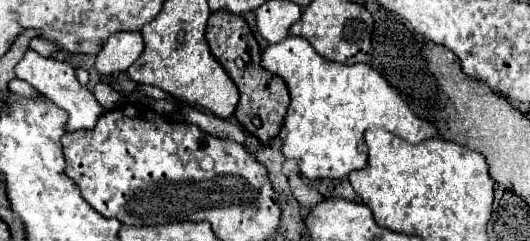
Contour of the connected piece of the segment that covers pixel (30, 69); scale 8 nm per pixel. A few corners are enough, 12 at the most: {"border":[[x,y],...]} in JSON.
{"border":[[28,53],[16,77],[68,113],[68,131],[102,115],[70,63]]}

